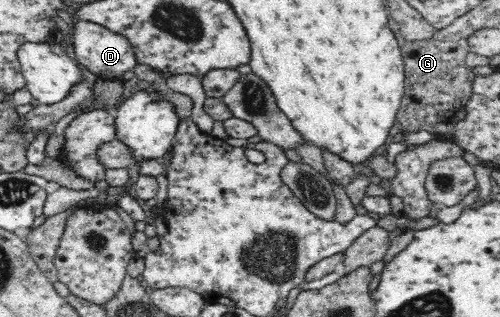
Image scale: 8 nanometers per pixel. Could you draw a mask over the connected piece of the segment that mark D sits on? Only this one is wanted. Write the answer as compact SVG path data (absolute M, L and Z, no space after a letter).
M74 21L72 31L72 47L77 61L98 77L117 79L123 77L126 71L133 71L137 64L135 52L122 34L110 31L98 23L89 21Z

